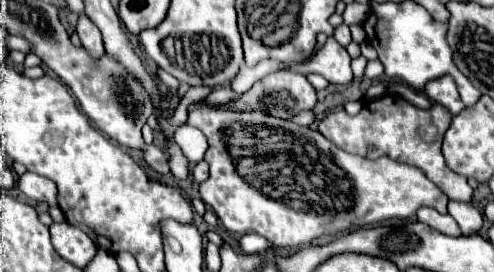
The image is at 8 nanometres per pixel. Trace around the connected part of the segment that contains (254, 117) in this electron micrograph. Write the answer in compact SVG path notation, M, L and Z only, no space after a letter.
M207 106L189 112L191 126L199 128L209 142L205 162L211 168L209 180L199 184L201 200L213 208L229 232L255 232L277 246L309 244L317 236L335 236L349 228L377 224L389 218L411 218L421 206L429 206L439 214L447 212L449 198L415 166L401 164L389 158L367 160L347 154L325 140L317 130L291 124L281 118L265 116L263 112L231 112Z

